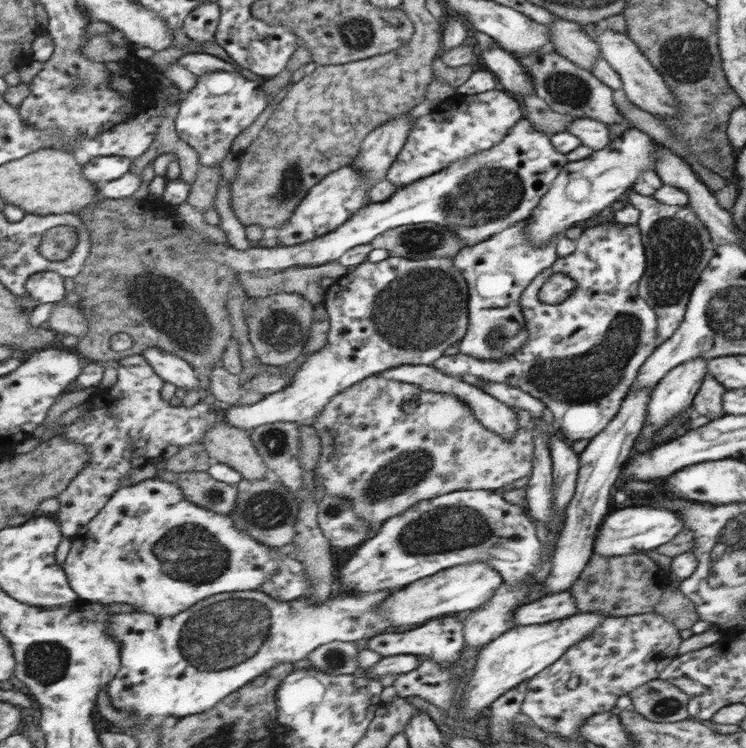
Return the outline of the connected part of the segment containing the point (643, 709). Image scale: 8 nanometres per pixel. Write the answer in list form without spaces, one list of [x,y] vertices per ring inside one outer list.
[[[660,678],[651,680],[650,683],[636,687],[628,695],[634,710],[638,711],[643,717],[647,717],[648,720],[656,721],[657,723],[673,723],[690,718],[690,712],[687,710],[690,697],[683,689],[676,687],[675,684],[668,680]]]

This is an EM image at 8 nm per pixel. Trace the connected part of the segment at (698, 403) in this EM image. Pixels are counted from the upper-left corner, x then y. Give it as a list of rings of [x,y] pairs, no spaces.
[[[710,373],[704,376],[702,386],[696,395],[694,410],[696,415],[720,418],[725,415],[722,396],[727,388],[720,384]]]

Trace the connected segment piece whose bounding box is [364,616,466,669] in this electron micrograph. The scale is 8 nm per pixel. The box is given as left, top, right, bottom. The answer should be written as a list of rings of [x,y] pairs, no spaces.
[[[442,616],[440,620],[430,620],[428,624],[422,626],[414,626],[414,630],[402,632],[402,634],[380,634],[374,636],[372,640],[368,640],[368,644],[364,648],[374,650],[383,657],[396,655],[420,655],[430,656],[430,659],[440,663],[442,668],[448,668],[448,664],[454,664],[460,658],[460,650],[464,646],[464,631],[466,626],[462,626],[462,622],[454,616]]]

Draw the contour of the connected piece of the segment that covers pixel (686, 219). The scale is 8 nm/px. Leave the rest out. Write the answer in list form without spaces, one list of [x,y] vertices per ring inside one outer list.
[[[635,190],[628,191],[629,204],[640,211],[637,227],[642,230],[644,252],[648,267],[639,282],[638,294],[659,315],[658,338],[662,342],[671,338],[683,323],[695,288],[703,271],[711,262],[718,243],[712,239],[707,225],[688,205],[669,205]]]

